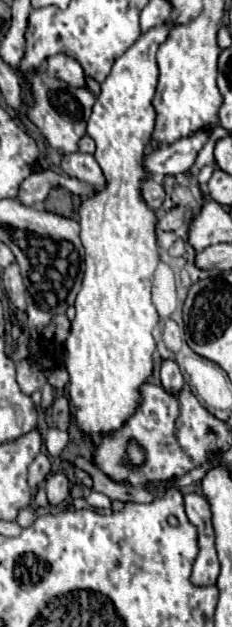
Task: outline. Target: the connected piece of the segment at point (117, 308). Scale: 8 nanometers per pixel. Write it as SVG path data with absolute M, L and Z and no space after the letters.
M163 23L159 27L143 33L121 57L115 59L109 77L101 83L101 95L93 105L93 113L87 121L87 133L95 139L97 151L95 159L101 165L107 187L105 191L83 199L79 207L79 223L81 223L81 241L85 247L85 279L83 287L75 299L75 319L71 325L71 333L65 341L67 357L65 369L69 373L69 401L75 409L73 419L77 431L83 439L95 443L99 437L111 435L119 431L131 413L141 405L141 385L153 373L153 353L155 353L155 337L153 331L159 325L157 309L151 301L151 285L153 273L159 265L159 249L155 243L155 213L141 201L139 185L143 183L145 171L141 167L145 145L151 139L155 127L155 109L151 105L155 87L157 87L157 59L155 53L159 45L169 37L171 25Z

